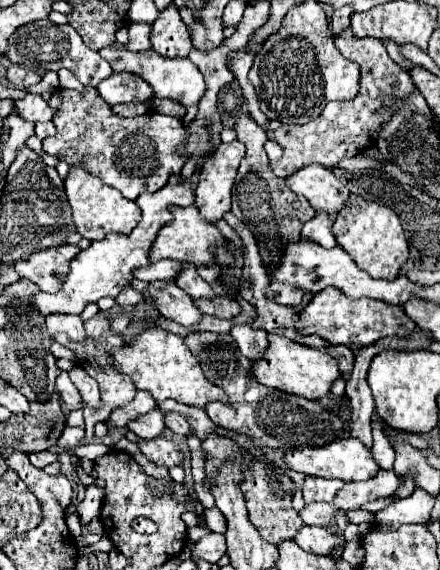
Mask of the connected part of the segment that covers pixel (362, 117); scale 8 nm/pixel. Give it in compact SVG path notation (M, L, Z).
M344 29L334 37L334 43L338 51L348 59L360 65L360 93L356 99L346 103L328 103L322 111L322 115L306 125L282 125L274 131L274 139L282 145L284 155L278 161L270 161L270 169L276 177L286 179L294 171L298 171L304 165L320 163L328 169L332 169L340 159L354 157L358 149L368 147L374 143L374 135L390 121L392 109L384 109L382 101L386 95L392 97L408 97L414 91L414 83L402 67L398 67L386 53L386 47L378 39L356 39L352 29Z

